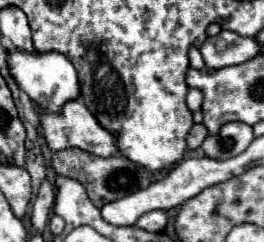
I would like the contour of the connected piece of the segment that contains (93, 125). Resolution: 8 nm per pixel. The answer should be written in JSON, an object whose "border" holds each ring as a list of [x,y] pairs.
{"border":[[[72,100],[64,106],[62,114],[44,114],[40,112],[40,122],[44,126],[44,136],[46,142],[50,144],[50,150],[62,150],[62,148],[82,148],[90,154],[108,158],[108,156],[116,156],[118,154],[118,146],[116,146],[116,134],[112,134],[110,130],[106,130],[104,126],[100,126],[100,122],[92,116],[92,112],[82,104],[82,100]]]}

